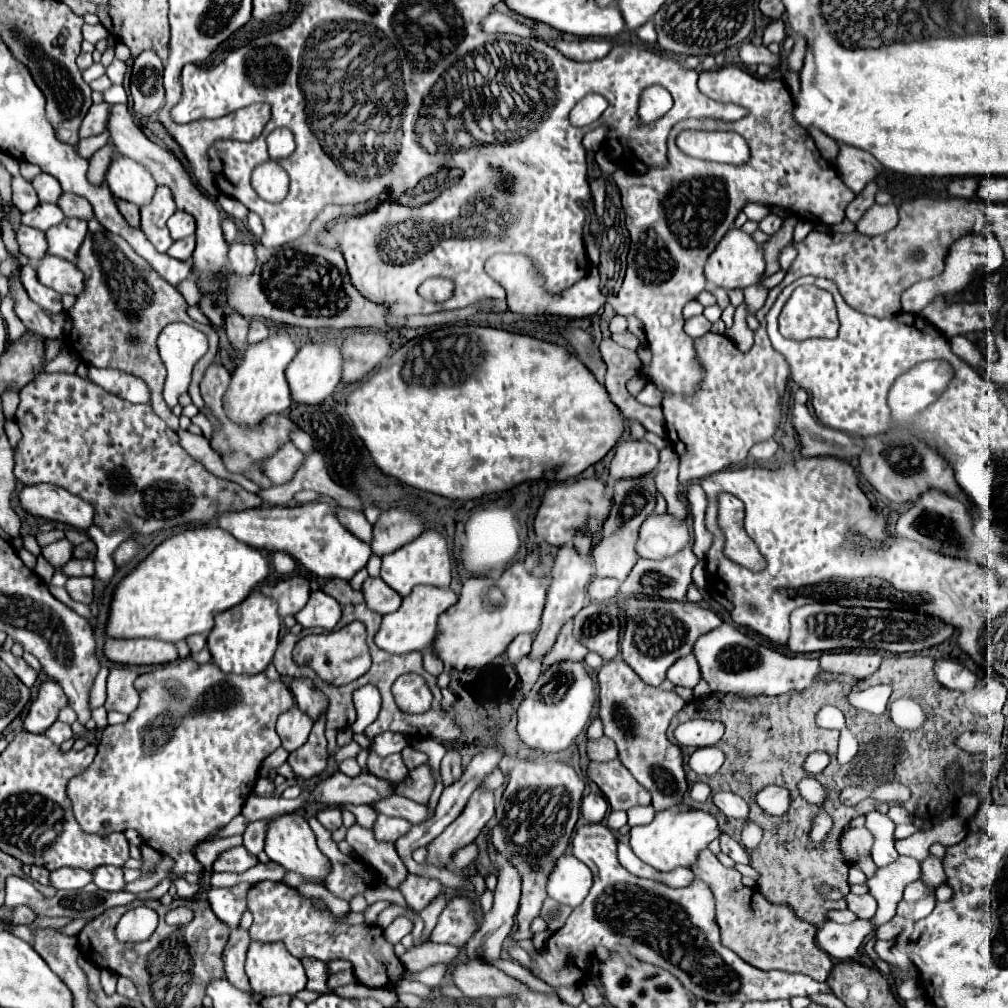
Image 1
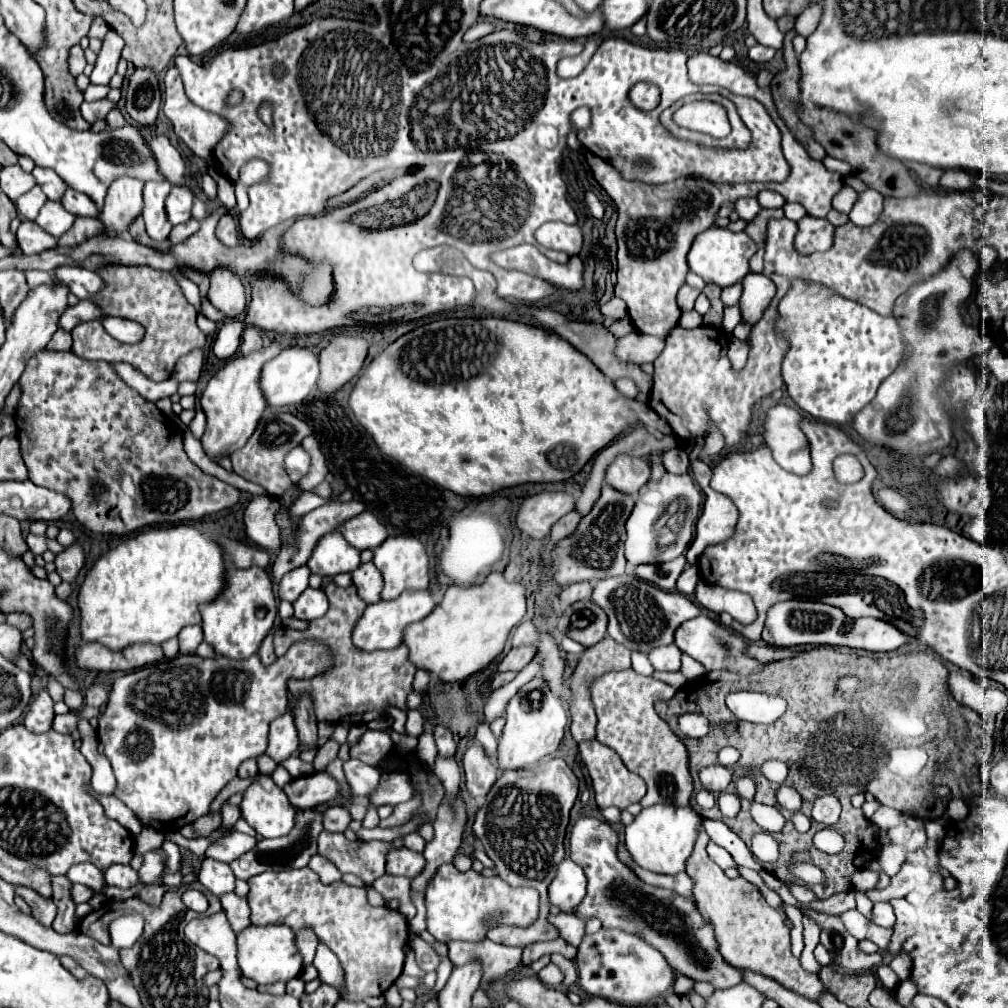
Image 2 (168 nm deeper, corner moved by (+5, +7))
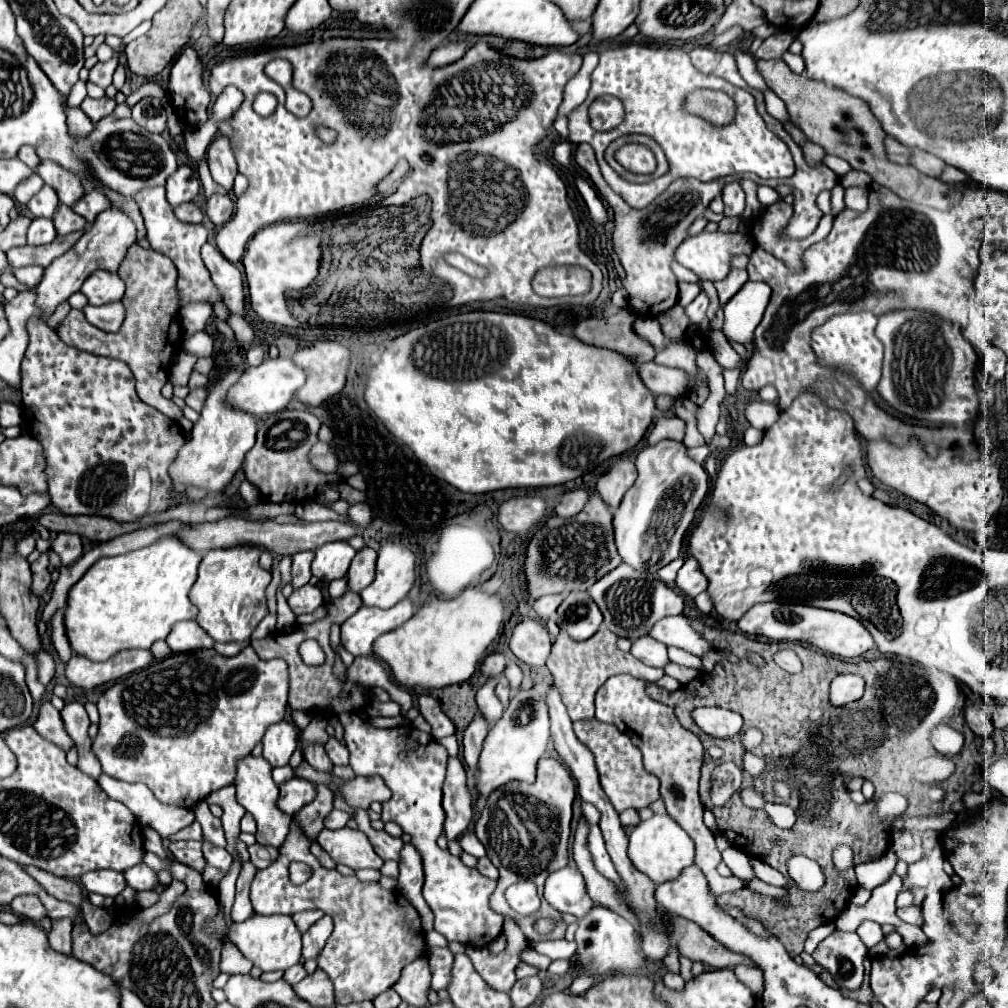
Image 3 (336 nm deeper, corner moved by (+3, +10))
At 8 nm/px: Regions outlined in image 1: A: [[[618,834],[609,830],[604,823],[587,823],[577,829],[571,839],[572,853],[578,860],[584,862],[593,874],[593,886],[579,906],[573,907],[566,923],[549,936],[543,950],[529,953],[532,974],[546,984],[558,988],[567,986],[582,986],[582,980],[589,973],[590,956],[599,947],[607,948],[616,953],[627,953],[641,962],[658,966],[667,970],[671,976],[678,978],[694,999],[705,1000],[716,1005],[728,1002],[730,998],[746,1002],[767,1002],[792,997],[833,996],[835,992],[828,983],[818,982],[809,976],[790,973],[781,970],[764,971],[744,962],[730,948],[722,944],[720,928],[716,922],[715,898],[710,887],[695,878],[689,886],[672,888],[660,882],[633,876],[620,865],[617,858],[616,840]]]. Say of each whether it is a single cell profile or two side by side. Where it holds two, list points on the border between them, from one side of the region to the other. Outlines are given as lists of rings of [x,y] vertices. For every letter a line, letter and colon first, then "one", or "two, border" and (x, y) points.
A: one

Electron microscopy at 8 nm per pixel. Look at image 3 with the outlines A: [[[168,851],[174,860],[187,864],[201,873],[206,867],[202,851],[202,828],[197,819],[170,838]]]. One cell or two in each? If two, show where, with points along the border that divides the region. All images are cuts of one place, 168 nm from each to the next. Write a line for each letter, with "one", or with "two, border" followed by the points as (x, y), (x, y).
A: two, border (170, 841), (189, 839), (201, 841)

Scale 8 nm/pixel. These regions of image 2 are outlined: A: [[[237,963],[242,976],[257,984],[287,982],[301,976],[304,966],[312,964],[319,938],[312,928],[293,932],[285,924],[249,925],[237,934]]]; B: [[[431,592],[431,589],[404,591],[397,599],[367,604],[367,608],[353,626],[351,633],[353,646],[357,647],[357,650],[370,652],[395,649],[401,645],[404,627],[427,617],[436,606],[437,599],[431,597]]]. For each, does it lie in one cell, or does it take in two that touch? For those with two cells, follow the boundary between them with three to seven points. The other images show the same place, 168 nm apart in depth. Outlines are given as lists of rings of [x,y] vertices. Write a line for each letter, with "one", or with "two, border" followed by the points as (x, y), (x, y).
A: two, border (296, 932), (295, 943), (297, 951), (302, 956), (302, 963), (304, 965)
B: one

